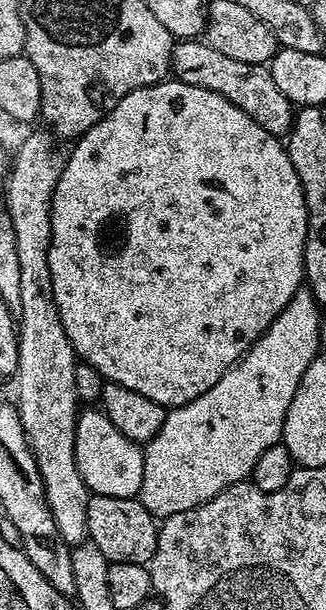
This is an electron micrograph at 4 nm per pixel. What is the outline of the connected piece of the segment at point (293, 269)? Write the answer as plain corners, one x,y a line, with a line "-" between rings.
174,77
168,78
162,83
133,89
133,93
126,95
105,118
97,121
97,125
93,125
86,133
74,140
72,147
75,148
72,149
71,155
69,151
66,156
63,172
57,181
57,189
53,193
51,202
49,271
53,281
53,297
57,301
57,309
61,313
61,325
65,325
65,333
73,345
76,356
82,362
93,365
93,369
97,369
97,373
101,373
106,382
125,385
125,389
133,389
133,393
142,393
143,396
149,397
149,401
157,401
157,405
168,409
185,405
189,401
201,397
201,393
205,393
205,389
213,389
213,385
217,385
217,381
221,381
223,374
239,362
239,358
261,338
265,329
269,329
269,325
277,317
277,313
281,313
285,309
285,305
289,305
289,301
304,286
303,254
307,244
307,202
301,185
301,177
297,177
297,169
293,167
293,161
280,136
269,133
269,129
261,129
261,125
257,125
257,121
253,121
253,117
249,117
249,113
245,113
237,105
233,105
233,101
221,97
221,93
213,93
209,89
201,89
197,85
181,83

